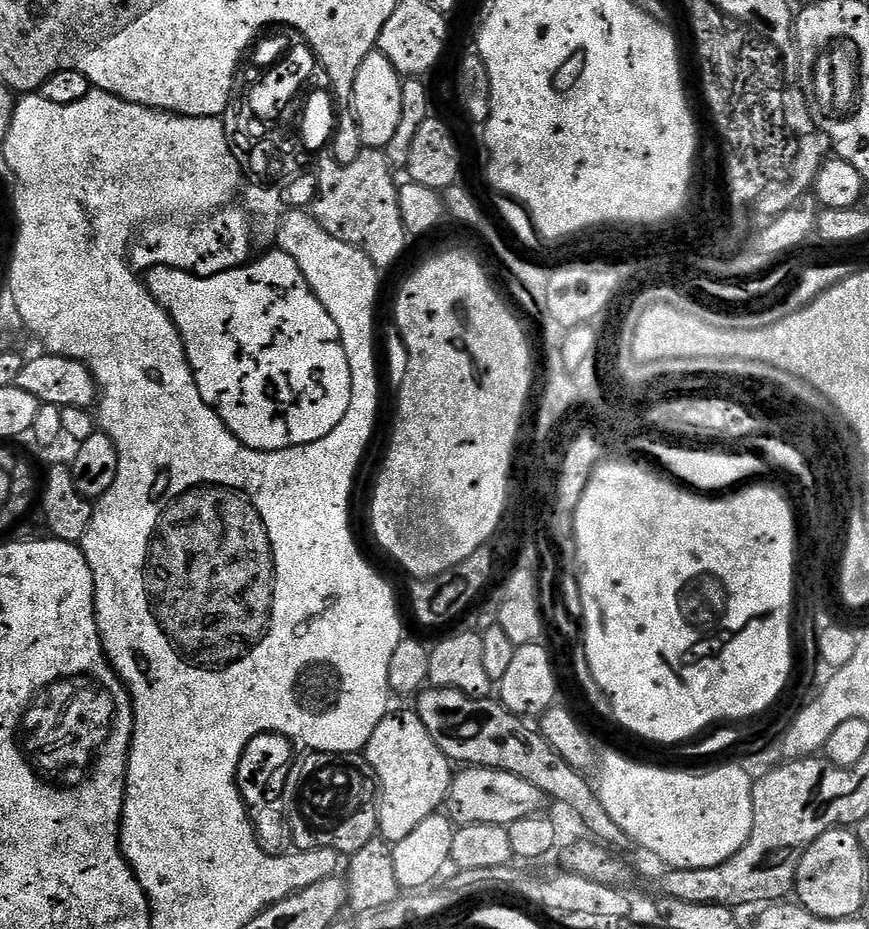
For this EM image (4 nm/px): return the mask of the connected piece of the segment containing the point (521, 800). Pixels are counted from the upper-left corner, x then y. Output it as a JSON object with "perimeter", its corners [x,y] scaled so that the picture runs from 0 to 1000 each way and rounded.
{"perimeter":[[[535,826],[524,832],[518,854],[519,877],[529,887],[578,887],[596,885],[596,881],[618,877],[628,865],[628,858],[619,846],[586,831],[567,827]]]}

